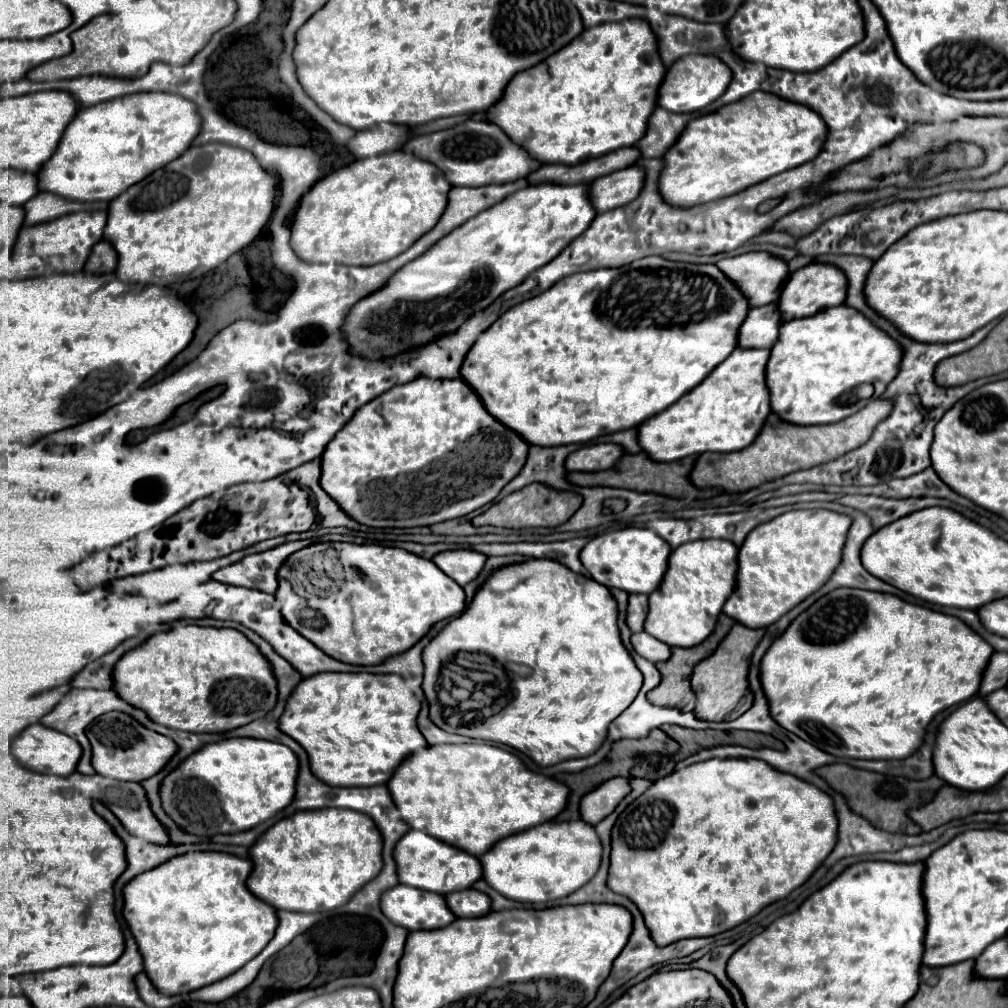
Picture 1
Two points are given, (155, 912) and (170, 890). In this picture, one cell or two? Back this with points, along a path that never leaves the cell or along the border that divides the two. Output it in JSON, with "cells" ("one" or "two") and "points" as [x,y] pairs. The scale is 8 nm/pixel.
{"cells":"one","points":[[160,901]]}

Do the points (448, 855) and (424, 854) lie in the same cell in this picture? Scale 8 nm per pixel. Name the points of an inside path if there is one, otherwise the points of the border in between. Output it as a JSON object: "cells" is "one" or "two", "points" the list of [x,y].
{"cells":"one","points":[[429,846]]}

